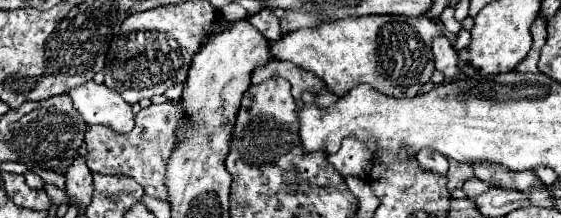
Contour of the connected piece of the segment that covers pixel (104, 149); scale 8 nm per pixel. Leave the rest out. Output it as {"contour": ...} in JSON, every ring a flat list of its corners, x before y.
{"contour":[[152,104,136,114,136,126,128,134,110,130,108,126,88,126,84,142,88,148,88,168,90,172,108,176,130,176,144,186,144,192,152,198,168,202,168,188,164,184,164,174,168,160,176,148,176,130,184,124,184,110,178,104]]}

